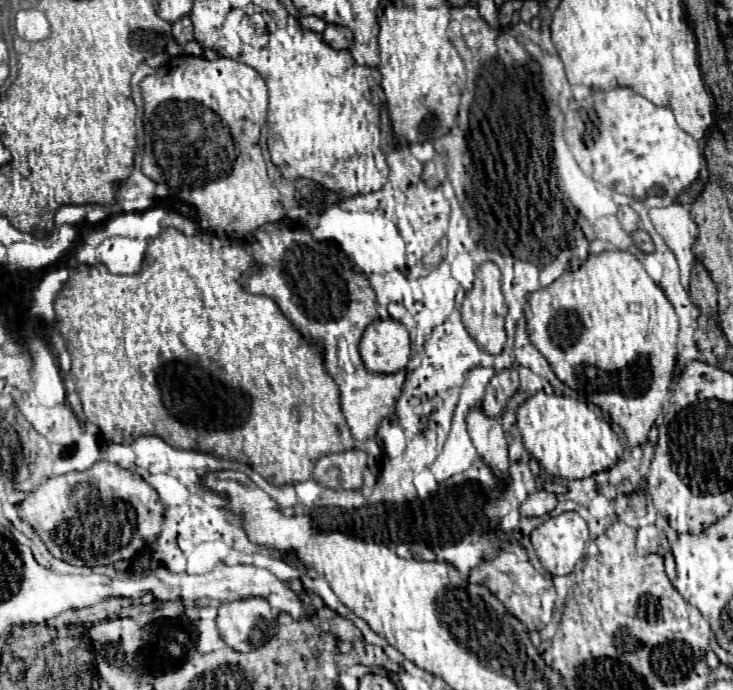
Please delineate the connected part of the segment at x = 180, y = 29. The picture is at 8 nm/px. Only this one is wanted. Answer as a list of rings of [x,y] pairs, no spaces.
[[[188,16],[176,20],[176,22],[172,24],[172,28],[174,28],[174,40],[176,40],[180,46],[186,46],[186,44],[194,38],[194,36],[192,36],[192,22],[190,22]]]

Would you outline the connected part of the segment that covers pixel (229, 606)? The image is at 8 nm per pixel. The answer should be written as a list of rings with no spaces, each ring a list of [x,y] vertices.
[[[262,598],[224,602],[218,608],[216,626],[224,642],[236,652],[260,648],[276,634],[272,608]]]

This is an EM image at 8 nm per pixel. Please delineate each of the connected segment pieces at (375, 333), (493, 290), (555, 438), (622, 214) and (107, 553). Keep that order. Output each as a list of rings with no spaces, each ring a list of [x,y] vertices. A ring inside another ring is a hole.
[[[392,318],[374,320],[362,340],[360,356],[374,374],[394,374],[406,368],[410,360],[410,338],[406,328]]]
[[[482,262],[472,290],[466,292],[462,302],[462,320],[466,324],[466,330],[478,340],[480,348],[484,348],[490,354],[500,354],[506,344],[506,332],[504,332],[504,316],[506,316],[506,304],[500,290],[500,268],[494,262]]]
[[[538,392],[530,396],[516,412],[518,430],[524,448],[540,462],[544,474],[552,478],[580,480],[616,466],[622,458],[622,444],[611,425],[598,418],[584,402],[566,396],[548,396]]]
[[[620,206],[620,210],[618,210],[618,220],[620,220],[620,224],[622,224],[622,228],[624,228],[626,232],[634,232],[634,230],[638,228],[638,224],[640,224],[638,214],[636,214],[630,206]]]
[[[104,460],[88,472],[70,472],[50,478],[20,502],[20,518],[38,532],[56,558],[76,566],[102,566],[130,560],[134,552],[144,546],[144,540],[152,542],[160,534],[162,514],[164,506],[158,492],[146,484],[142,476]],[[132,506],[138,510],[138,530]]]

